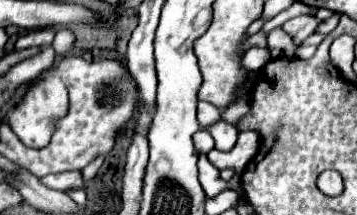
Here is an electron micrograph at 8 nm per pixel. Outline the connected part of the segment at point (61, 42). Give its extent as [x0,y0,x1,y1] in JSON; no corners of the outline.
[53,28,73,54]

